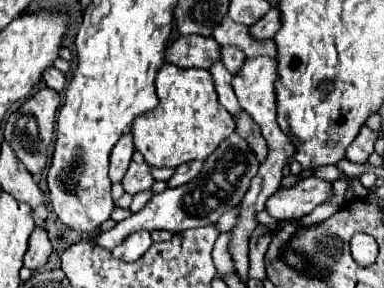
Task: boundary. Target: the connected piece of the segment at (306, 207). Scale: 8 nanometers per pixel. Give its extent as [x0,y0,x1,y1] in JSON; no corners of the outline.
[267,176,333,222]

